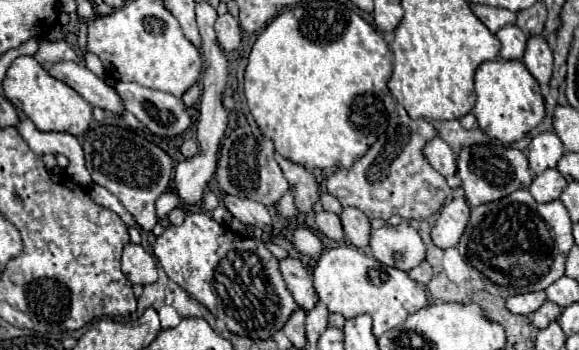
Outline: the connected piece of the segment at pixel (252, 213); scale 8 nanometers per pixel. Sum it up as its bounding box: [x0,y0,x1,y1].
[224,196,272,234]

